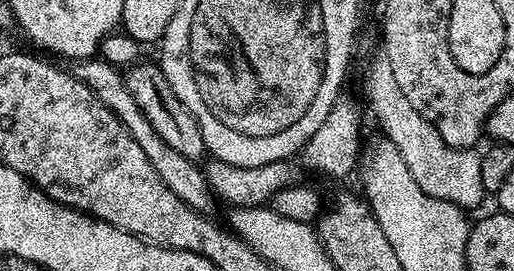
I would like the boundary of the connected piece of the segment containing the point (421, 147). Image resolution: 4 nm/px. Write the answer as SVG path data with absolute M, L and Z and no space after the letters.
M378 58L378 61L369 66L364 76L364 88L371 110L376 114L381 126L386 129L383 131L387 137L398 148L410 170L410 176L413 176L414 182L424 194L461 208L476 206L484 200L479 153L470 148L446 144L441 133L416 112L410 100L403 95L387 59Z

